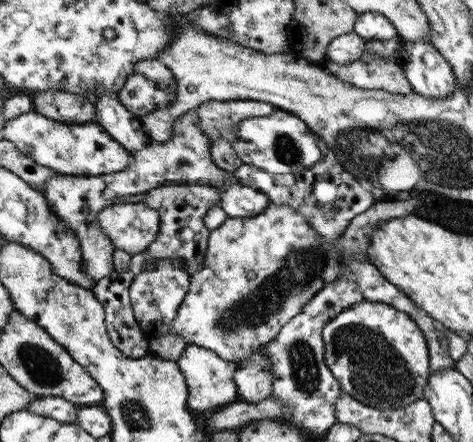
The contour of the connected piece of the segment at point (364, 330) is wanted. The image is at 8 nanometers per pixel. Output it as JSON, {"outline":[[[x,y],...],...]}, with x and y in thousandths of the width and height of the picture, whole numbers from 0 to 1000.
{"outline":[[[770,676],[685,738],[683,774],[689,785],[689,824],[700,833],[702,848],[717,860],[723,887],[742,891],[763,912],[803,925],[844,925],[896,900],[894,885],[913,842],[909,787],[894,749],[860,706],[844,704],[827,688]]]}

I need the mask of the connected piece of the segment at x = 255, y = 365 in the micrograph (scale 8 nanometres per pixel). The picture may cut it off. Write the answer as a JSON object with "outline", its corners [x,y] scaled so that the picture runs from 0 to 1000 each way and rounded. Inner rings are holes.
{"outline":[[[550,783],[531,810],[503,824],[499,867],[505,898],[522,912],[554,910],[579,887],[579,848],[560,819],[554,790]]]}

